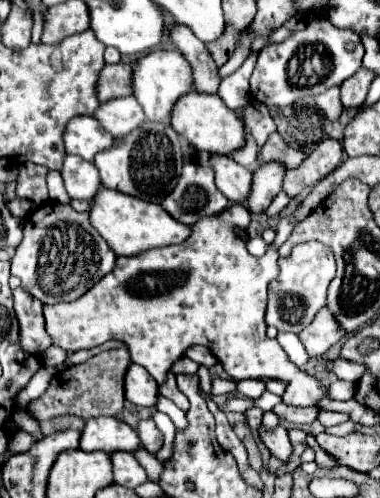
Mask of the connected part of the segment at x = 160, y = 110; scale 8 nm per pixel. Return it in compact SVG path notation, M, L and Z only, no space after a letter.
M156 50L140 58L138 66L134 68L132 76L132 88L134 96L144 108L144 114L150 122L170 122L170 114L178 98L182 98L188 92L194 92L194 78L192 78L192 66L186 62L186 58L178 50Z

